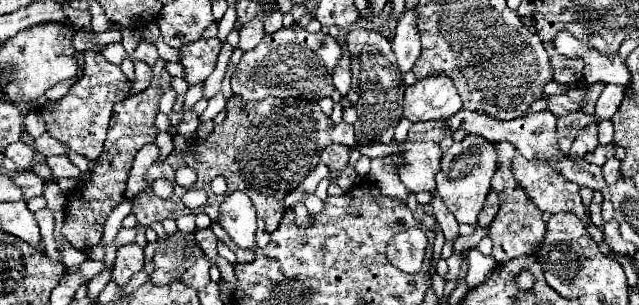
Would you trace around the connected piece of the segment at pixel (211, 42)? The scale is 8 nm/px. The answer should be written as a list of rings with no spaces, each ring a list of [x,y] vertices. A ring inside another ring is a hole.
[[[216,37],[200,38],[194,43],[182,45],[180,63],[184,65],[184,81],[188,81],[188,85],[206,81],[208,75],[216,69],[220,49],[222,49],[222,41]]]

